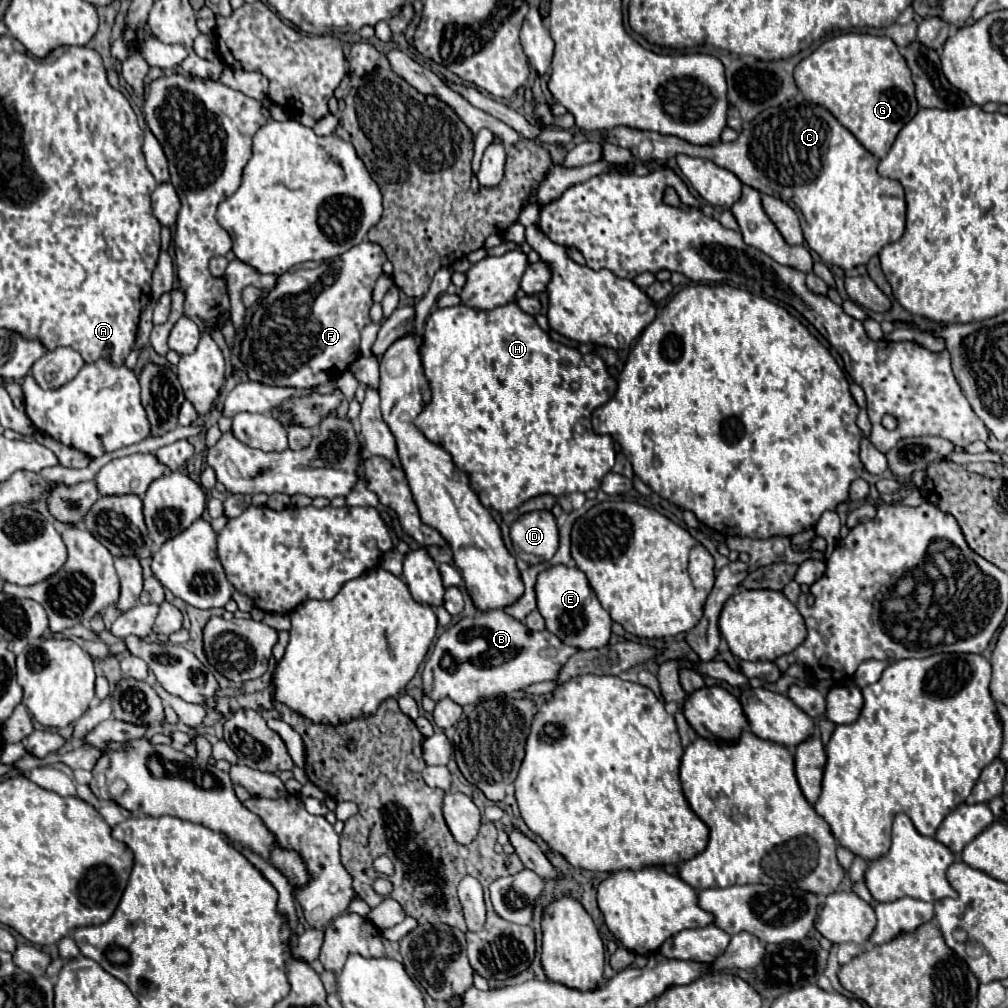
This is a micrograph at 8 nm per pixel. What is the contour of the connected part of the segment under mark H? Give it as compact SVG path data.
M516 302L498 306L494 310L476 310L476 308L466 306L466 304L432 310L428 320L426 320L426 326L424 326L420 358L422 358L424 376L430 382L432 400L420 412L420 416L416 418L414 424L420 428L420 432L430 442L440 444L444 450L448 450L454 464L460 470L464 470L468 476L472 476L470 486L480 496L480 502L486 508L492 508L498 512L510 512L510 510L518 508L522 502L526 502L534 496L542 496L542 494L552 494L552 496L564 496L564 494L572 494L572 492L586 494L588 490L598 490L602 484L602 478L612 470L612 466L614 466L614 442L606 442L606 438L594 434L592 424L590 424L590 416L598 406L604 406L614 396L616 382L608 376L604 362L596 354L580 354L574 348L568 348L568 346L562 346L562 344L550 340L550 336L538 326L536 318L526 314Z

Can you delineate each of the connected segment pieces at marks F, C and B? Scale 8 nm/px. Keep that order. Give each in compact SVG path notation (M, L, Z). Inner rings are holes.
M364 240L338 258L326 260L316 268L294 268L278 276L278 284L268 296L264 296L246 324L246 336L242 340L242 360L248 368L250 380L268 386L294 386L310 388L326 380L338 378L360 356L360 330L370 324L372 290L382 276L382 264L386 262L384 250Z
M796 96L794 100L766 108L758 118L754 118L750 124L744 126L738 140L734 142L718 142L712 146L696 146L688 144L682 138L676 136L662 136L658 132L646 132L646 130L634 130L626 126L612 128L604 132L604 140L610 144L618 144L622 148L628 148L634 158L638 158L638 144L642 140L650 140L654 146L652 160L666 162L674 154L688 154L698 158L708 158L720 168L726 168L734 172L742 184L762 192L776 196L784 200L800 218L800 226L804 232L804 240L824 262L836 264L844 270L850 270L854 266L866 264L872 256L876 256L886 244L892 244L900 240L906 224L906 202L904 202L904 188L898 180L882 178L876 172L878 158L874 158L856 138L850 130L846 130L826 108L812 104L804 100L804 96Z
M490 610L490 612L478 612L474 618L462 618L454 626L450 626L434 644L434 650L430 658L424 664L422 672L422 692L432 698L434 702L442 698L450 698L460 706L466 704L478 704L480 700L510 694L516 690L524 690L526 686L534 682L546 682L554 680L562 664L576 654L576 648L562 644L554 634L548 630L534 632L526 628L522 622L510 618L504 610Z

